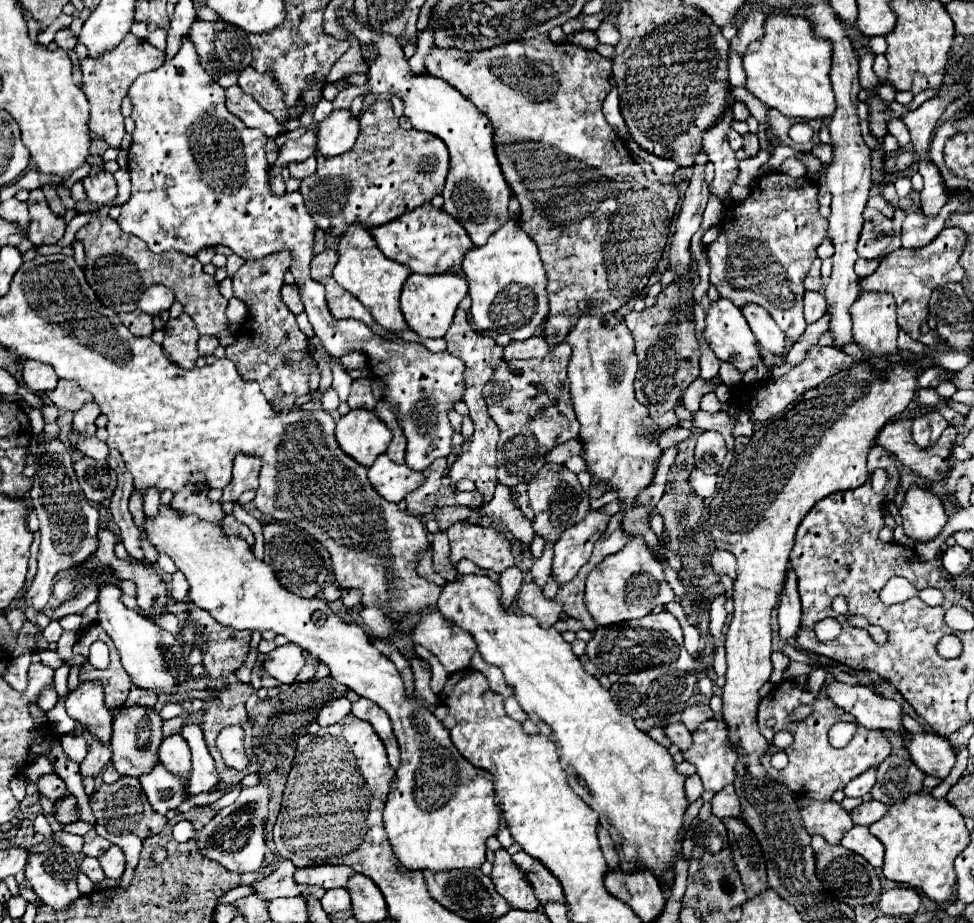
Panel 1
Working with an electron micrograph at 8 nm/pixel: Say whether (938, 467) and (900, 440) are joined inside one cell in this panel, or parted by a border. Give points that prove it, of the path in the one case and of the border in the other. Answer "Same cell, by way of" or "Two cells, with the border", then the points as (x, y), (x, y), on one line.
Same cell, by way of (910, 453)

